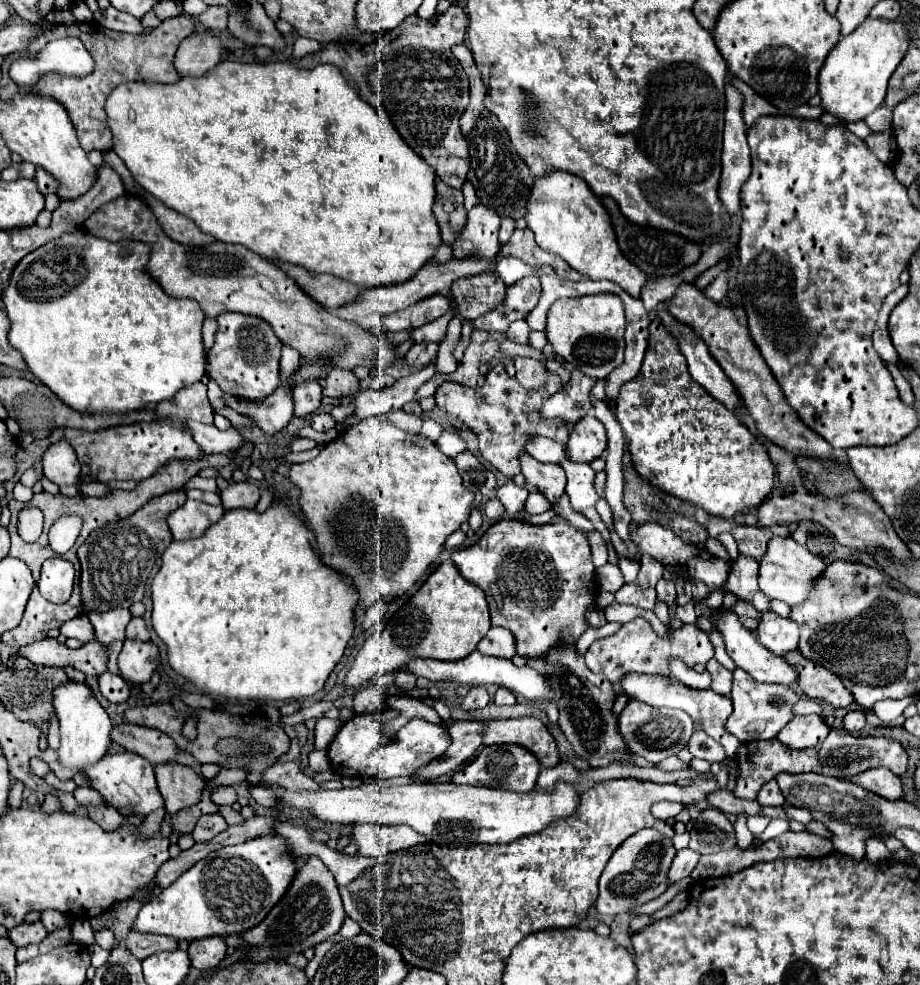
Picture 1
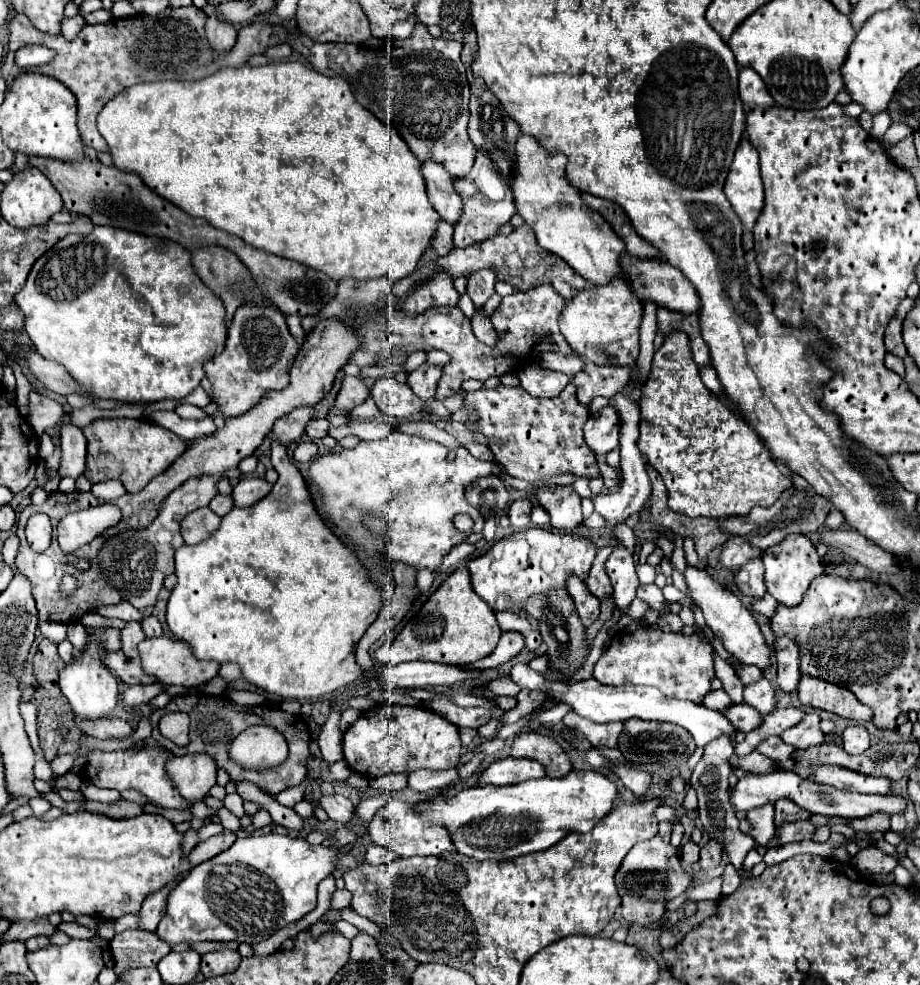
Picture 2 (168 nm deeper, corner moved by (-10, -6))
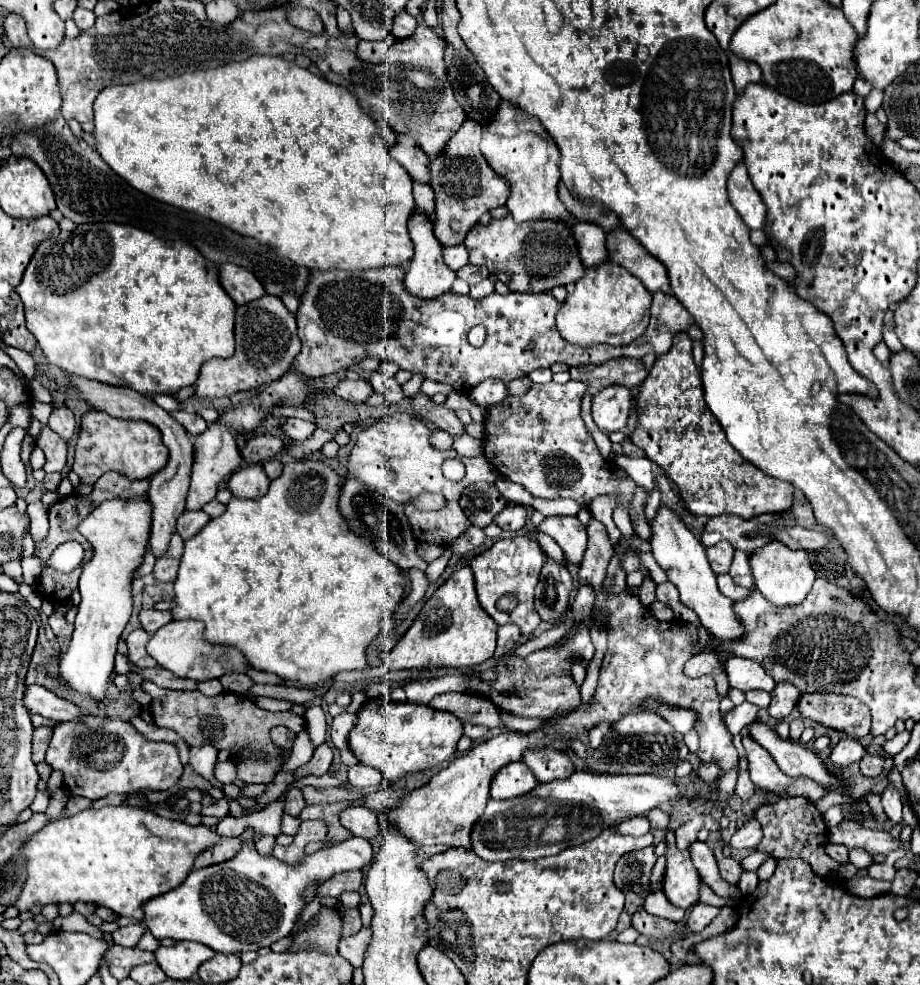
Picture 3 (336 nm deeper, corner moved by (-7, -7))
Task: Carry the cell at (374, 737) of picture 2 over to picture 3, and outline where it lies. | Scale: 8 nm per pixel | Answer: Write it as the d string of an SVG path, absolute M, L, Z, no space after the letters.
M375 698L367 700L359 710L357 724L349 736L349 746L361 764L379 770L383 780L393 784L409 772L443 766L443 762L455 754L461 736L461 720L451 712L439 712L423 704L401 704Z

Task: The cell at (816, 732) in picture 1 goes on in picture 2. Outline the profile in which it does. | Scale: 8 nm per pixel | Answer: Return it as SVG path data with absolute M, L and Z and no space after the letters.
M816 713L806 715L806 719L802 719L796 727L782 733L782 741L796 749L808 749L814 745L822 745L824 733L820 729L820 717Z

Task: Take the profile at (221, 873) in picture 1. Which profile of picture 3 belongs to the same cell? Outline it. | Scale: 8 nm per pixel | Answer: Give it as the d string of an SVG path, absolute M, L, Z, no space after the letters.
M357 836L309 854L297 866L283 864L275 860L275 856L261 856L255 846L243 844L239 856L233 860L193 870L179 888L147 900L143 904L143 924L157 940L193 940L221 954L257 952L291 932L297 916L305 908L301 894L309 882L325 882L337 872L365 868L369 862L371 844Z

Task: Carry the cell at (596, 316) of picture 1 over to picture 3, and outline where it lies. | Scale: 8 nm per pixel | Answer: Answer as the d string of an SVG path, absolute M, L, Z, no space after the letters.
M601 262L585 270L585 276L577 280L575 290L567 296L557 312L557 328L565 340L577 346L593 346L599 342L611 346L625 346L641 336L649 324L651 294L631 272L619 268L619 264Z

